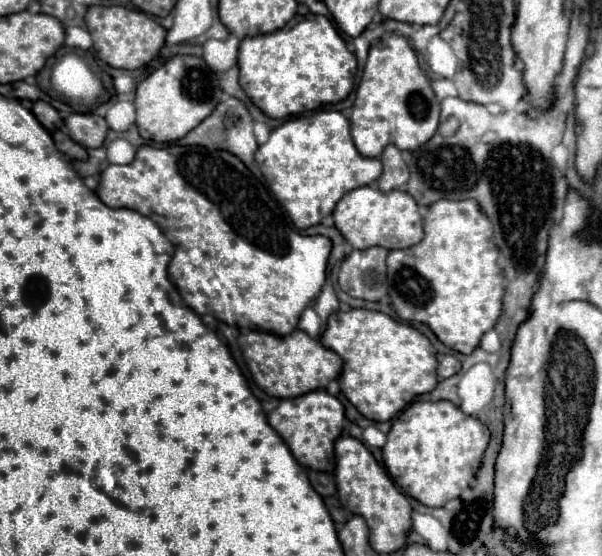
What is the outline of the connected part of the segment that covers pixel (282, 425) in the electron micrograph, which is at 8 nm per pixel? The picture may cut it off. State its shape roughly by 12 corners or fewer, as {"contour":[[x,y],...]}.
{"contour":[[325,390],[281,400],[269,424],[295,460],[323,472],[343,432]]}

